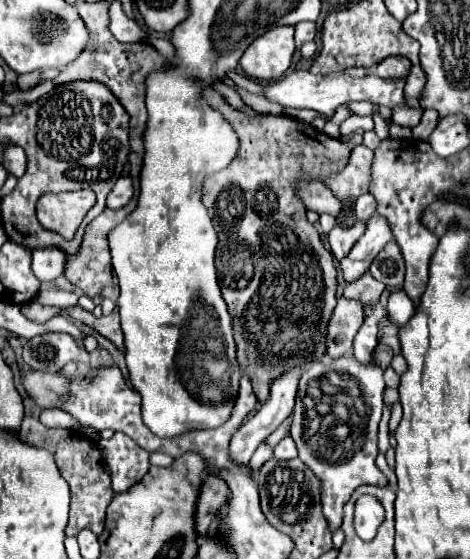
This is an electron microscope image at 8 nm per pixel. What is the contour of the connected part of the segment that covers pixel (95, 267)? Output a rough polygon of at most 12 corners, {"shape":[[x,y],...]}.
{"shape":[[137,206],[105,208],[67,256],[65,278],[87,296],[117,304],[109,232]]}

